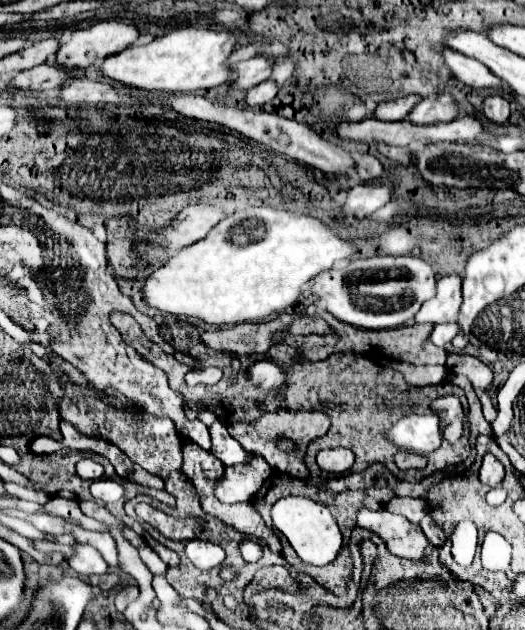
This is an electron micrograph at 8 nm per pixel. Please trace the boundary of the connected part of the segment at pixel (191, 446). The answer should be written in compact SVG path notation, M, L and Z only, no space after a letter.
M191 440L183 442L183 454L185 454L183 472L189 476L205 476L205 484L209 484L209 488L215 488L213 484L217 484L217 480L221 480L225 472L221 460L217 460L211 452L203 450Z

